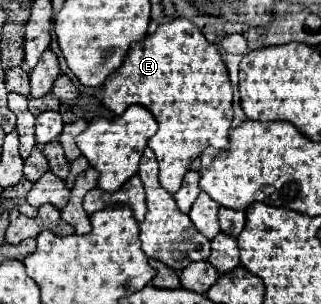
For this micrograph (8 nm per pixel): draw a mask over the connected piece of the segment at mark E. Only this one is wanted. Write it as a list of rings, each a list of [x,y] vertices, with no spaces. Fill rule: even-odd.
[[[173,19],[155,33],[131,45],[123,65],[103,85],[103,105],[122,115],[133,103],[147,107],[159,123],[151,149],[159,161],[159,181],[169,193],[177,193],[183,175],[205,147],[227,151],[233,119],[233,91],[227,67],[203,33],[189,19]]]

